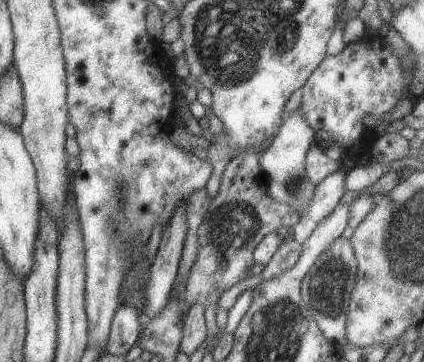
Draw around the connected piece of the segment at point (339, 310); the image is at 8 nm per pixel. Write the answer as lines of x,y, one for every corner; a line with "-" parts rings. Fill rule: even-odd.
339,236
321,254
317,254
317,260
301,281
301,300
309,316
315,321
325,340
329,340
334,346
347,344
345,325
356,272
357,264
350,239

